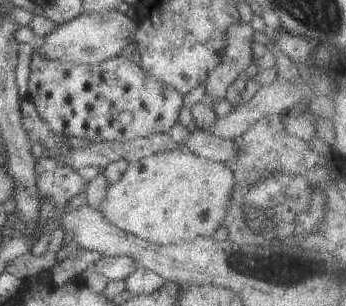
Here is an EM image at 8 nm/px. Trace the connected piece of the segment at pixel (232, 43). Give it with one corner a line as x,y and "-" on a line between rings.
240,21
233,25
225,39
223,60
208,75
204,102
209,106
224,102
227,91
237,78
244,78
245,71
253,60
252,32
249,24

